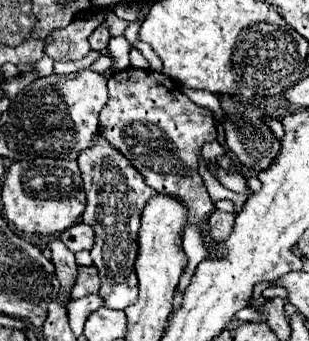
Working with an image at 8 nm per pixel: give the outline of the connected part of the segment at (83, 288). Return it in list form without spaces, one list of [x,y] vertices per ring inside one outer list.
[[[80,266],[76,284],[72,288],[72,298],[84,298],[88,294],[96,294],[98,288],[100,288],[98,270],[94,266]]]

